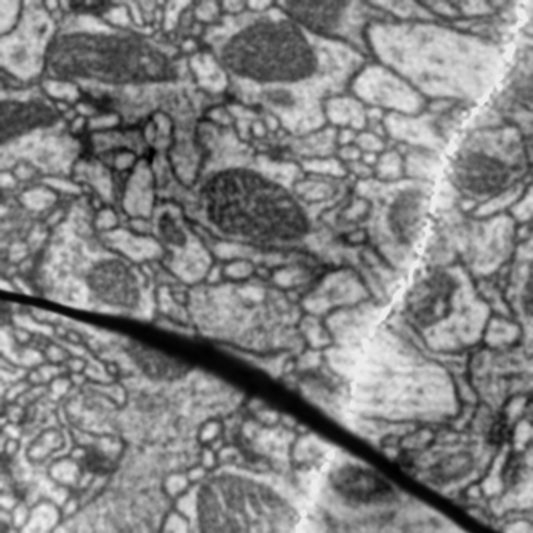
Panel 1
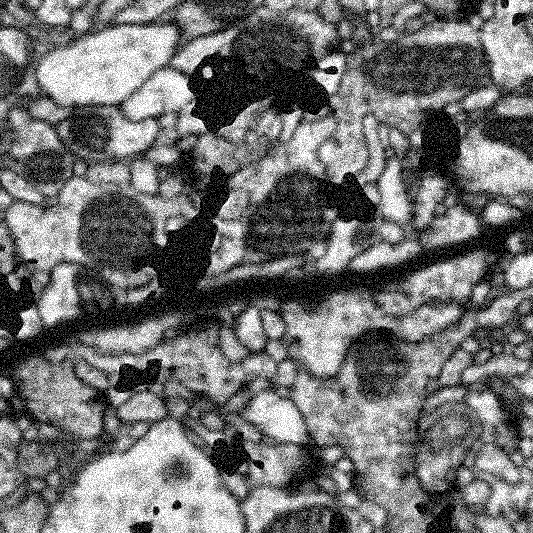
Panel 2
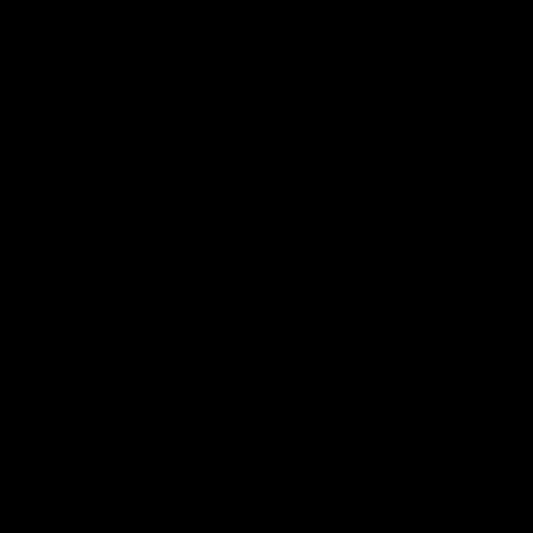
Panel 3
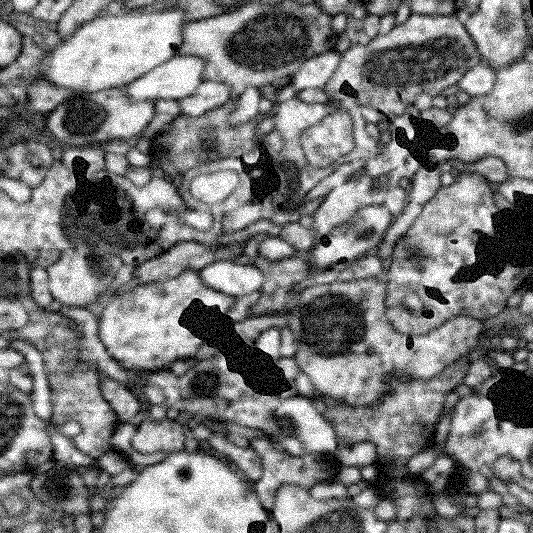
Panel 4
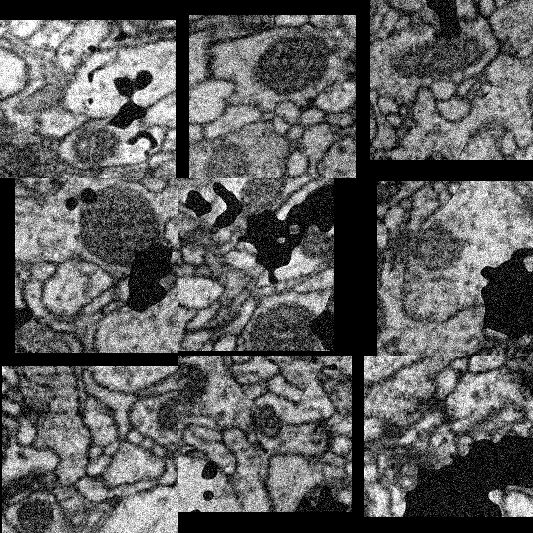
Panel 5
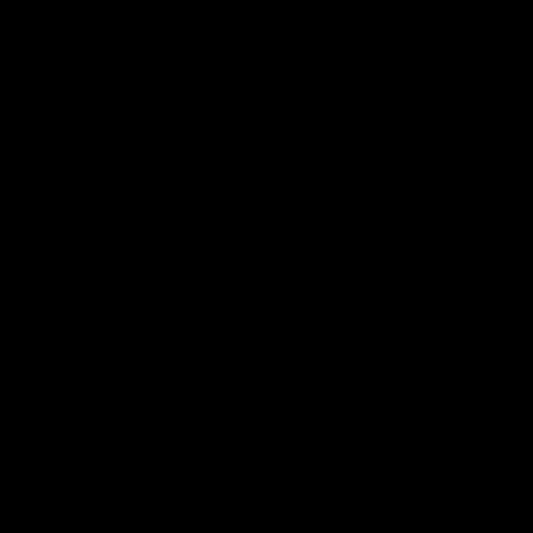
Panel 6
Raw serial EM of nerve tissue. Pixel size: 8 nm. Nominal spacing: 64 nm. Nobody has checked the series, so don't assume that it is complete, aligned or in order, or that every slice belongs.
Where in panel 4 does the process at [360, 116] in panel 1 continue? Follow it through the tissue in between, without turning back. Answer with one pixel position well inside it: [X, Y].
[208, 96]

